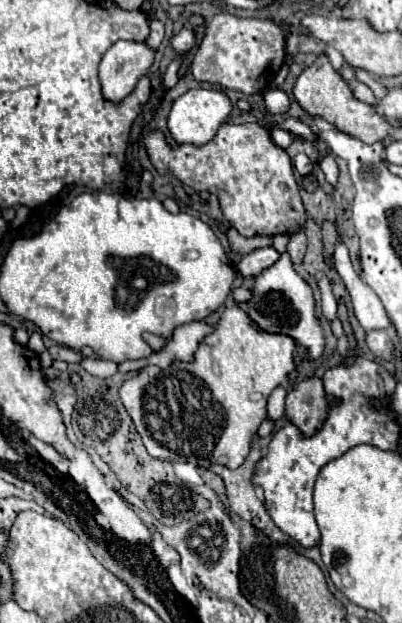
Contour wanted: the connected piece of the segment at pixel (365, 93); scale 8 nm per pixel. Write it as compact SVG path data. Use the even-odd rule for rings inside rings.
M366 84L354 86L354 88L352 88L352 94L354 94L354 98L360 100L360 102L366 102L366 104L370 104L370 106L376 106L376 98L374 98L372 90L370 90Z

